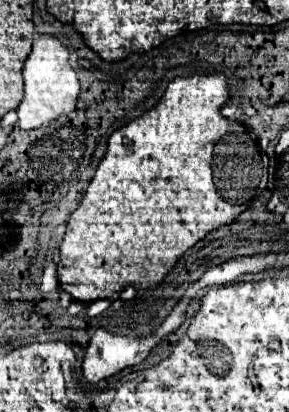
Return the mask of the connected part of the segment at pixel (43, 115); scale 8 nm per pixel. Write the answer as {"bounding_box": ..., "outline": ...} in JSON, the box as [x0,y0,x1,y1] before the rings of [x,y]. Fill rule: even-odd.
{"bounding_box":[17,34,79,130],"outline":[[[39,34],[33,40],[33,50],[23,66],[23,80],[25,80],[25,92],[17,108],[19,126],[23,130],[47,126],[51,120],[75,110],[79,98],[79,80],[69,64],[69,48],[59,38],[51,34]]]}

